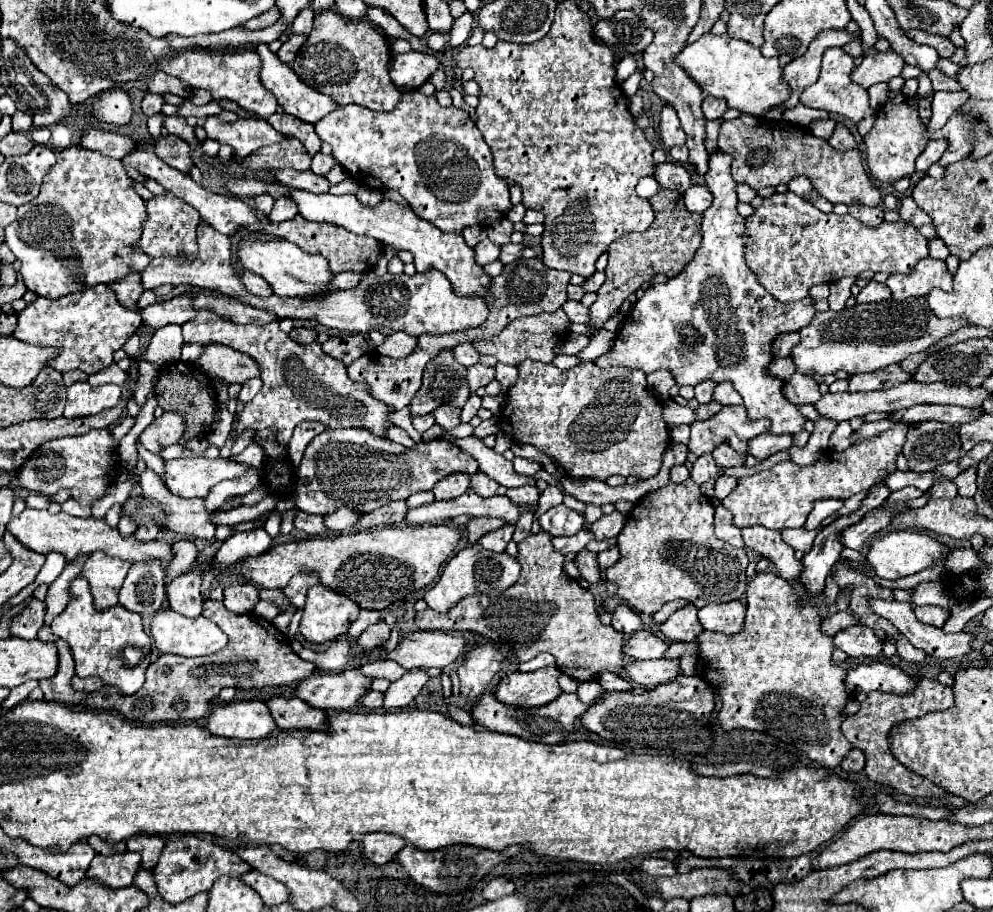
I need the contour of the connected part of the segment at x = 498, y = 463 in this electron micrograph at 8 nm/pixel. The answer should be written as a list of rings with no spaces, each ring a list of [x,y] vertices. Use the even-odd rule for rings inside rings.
[[[443,434],[441,438],[451,442],[451,444],[455,444],[455,446],[459,446],[469,456],[473,456],[479,462],[479,470],[485,472],[489,478],[497,480],[505,488],[517,488],[517,486],[525,486],[525,484],[535,484],[535,480],[531,476],[517,476],[513,472],[513,464],[509,460],[505,460],[501,454],[497,454],[493,448],[487,448],[481,438],[475,438],[475,436],[453,438],[449,434]]]

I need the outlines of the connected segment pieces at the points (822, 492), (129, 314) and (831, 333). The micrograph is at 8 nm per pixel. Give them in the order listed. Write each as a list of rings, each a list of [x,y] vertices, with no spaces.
[[[895,424],[891,430],[879,434],[877,438],[863,440],[849,446],[843,452],[825,452],[823,458],[811,466],[797,466],[795,462],[781,462],[771,470],[763,470],[749,478],[739,478],[737,488],[721,502],[731,514],[737,528],[747,526],[765,526],[769,530],[801,528],[813,508],[813,502],[819,498],[839,498],[847,500],[873,484],[885,480],[893,474],[895,456],[905,444],[907,424]]]
[[[97,284],[85,292],[75,292],[73,296],[63,296],[61,300],[37,298],[19,312],[19,324],[13,336],[21,342],[35,346],[61,344],[63,352],[53,360],[57,372],[81,370],[85,374],[95,374],[113,364],[113,354],[125,344],[125,340],[137,332],[141,326],[139,310],[123,308],[115,292],[107,284]]]
[[[907,298],[903,302],[883,300],[875,304],[855,304],[839,312],[815,312],[813,320],[799,330],[801,342],[793,348],[791,358],[801,374],[833,374],[843,368],[845,372],[875,372],[889,364],[903,362],[909,354],[925,352],[941,338],[967,326],[965,318],[937,318],[927,314],[929,304],[925,298]]]

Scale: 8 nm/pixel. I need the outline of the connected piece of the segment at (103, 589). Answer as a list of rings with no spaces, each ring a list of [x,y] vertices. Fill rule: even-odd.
[[[93,552],[87,558],[81,574],[91,584],[93,604],[97,610],[117,606],[117,594],[123,586],[129,568],[131,564],[125,564],[125,560],[105,556],[105,552]]]

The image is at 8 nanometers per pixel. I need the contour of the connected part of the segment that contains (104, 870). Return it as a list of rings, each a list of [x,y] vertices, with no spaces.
[[[123,852],[113,856],[95,856],[87,878],[99,880],[111,888],[125,888],[133,884],[137,870],[141,868],[141,854]]]

